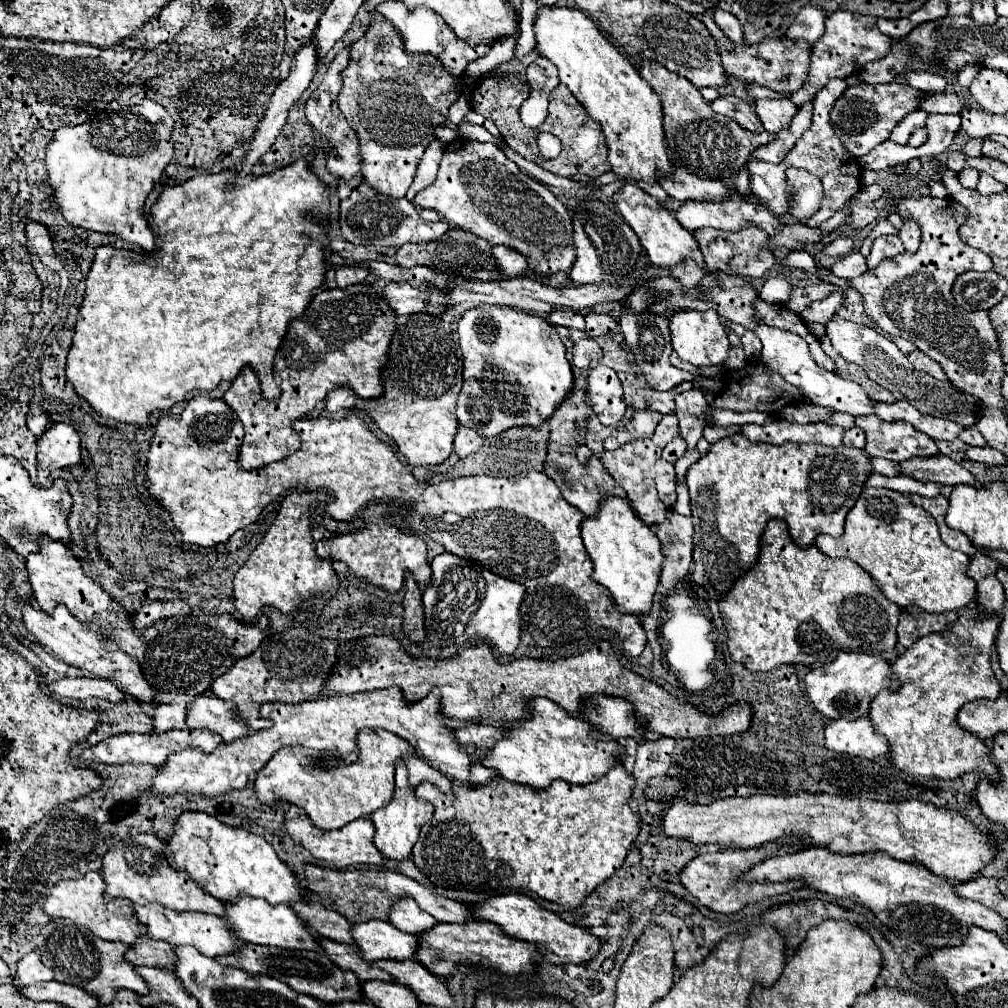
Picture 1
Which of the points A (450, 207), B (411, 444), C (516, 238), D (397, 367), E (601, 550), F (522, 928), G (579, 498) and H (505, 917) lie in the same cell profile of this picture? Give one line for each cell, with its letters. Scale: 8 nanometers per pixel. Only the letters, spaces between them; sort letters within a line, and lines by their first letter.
A C
B D
E
F H
G

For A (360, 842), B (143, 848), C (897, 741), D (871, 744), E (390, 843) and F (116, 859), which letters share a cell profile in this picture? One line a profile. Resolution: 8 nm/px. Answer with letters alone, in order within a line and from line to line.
A
B F
C
D
E

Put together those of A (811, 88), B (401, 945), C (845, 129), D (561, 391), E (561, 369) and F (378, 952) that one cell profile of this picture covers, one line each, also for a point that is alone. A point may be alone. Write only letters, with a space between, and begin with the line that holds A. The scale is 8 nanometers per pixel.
A
B F
C
D E

